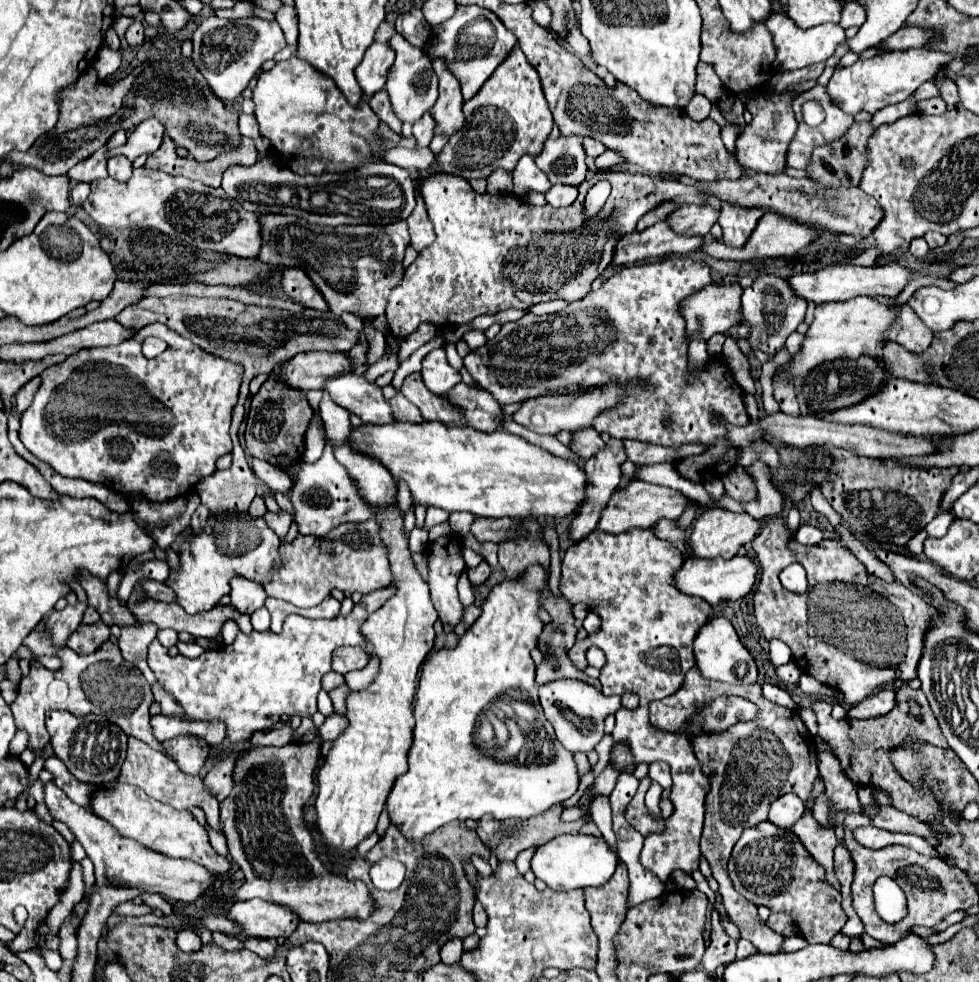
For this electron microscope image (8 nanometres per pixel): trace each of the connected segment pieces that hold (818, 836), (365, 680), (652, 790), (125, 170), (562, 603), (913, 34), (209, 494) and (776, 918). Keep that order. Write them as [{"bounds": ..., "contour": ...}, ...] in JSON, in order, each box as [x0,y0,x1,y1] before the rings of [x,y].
[{"bounds":[789,814,839,890],"contour":[[[805,814],[797,824],[789,828],[807,848],[807,852],[825,868],[827,882],[839,890],[839,882],[835,880],[835,866],[833,866],[833,848],[837,844],[835,832],[819,828],[811,814]]]},{"bounds":[345,656,379,690],"contour":[[[373,656],[371,662],[369,662],[363,670],[359,670],[359,672],[349,672],[349,674],[345,676],[347,686],[353,688],[353,690],[365,688],[365,686],[369,684],[369,680],[375,678],[375,672],[377,672],[377,670],[379,670],[379,660],[375,660],[375,656]]]},{"bounds":[645,780,663,818],"contour":[[[651,780],[651,786],[649,786],[647,796],[645,796],[645,806],[647,806],[647,810],[651,812],[651,816],[655,816],[655,818],[661,818],[661,808],[659,808],[661,792],[663,792],[663,788],[661,788],[657,782]]]},{"bounds":[107,156,133,182],"contour":[[[113,156],[107,162],[107,170],[109,170],[111,178],[115,178],[119,182],[127,182],[131,178],[133,164],[131,164],[131,160],[127,160],[127,156]]]},{"bounds":[537,590,601,688],"contour":[[[547,590],[543,594],[543,600],[541,600],[541,606],[553,616],[553,622],[545,626],[543,634],[539,636],[539,648],[541,652],[545,654],[545,662],[541,666],[537,666],[537,684],[547,684],[547,682],[553,682],[553,680],[559,680],[559,678],[577,678],[577,680],[585,680],[585,682],[591,682],[595,688],[601,688],[599,680],[593,680],[589,676],[585,676],[583,672],[579,672],[569,660],[567,660],[567,650],[575,644],[575,634],[577,634],[577,628],[573,626],[573,612],[571,612],[571,604],[565,600],[565,598],[553,598],[551,592]]]},{"bounds":[881,28,931,54],"contour":[[[903,28],[897,30],[895,34],[891,34],[887,40],[883,40],[881,46],[881,54],[885,52],[903,52],[909,48],[921,48],[927,40],[929,40],[931,32],[925,32],[921,28]]]},{"bounds":[197,404,257,516],"contour":[[[237,404],[235,410],[232,412],[230,436],[233,445],[231,451],[233,461],[231,468],[229,468],[229,470],[216,470],[215,474],[207,476],[205,480],[201,480],[201,482],[197,484],[199,498],[201,498],[201,502],[207,506],[209,516],[217,516],[217,514],[223,514],[223,512],[247,512],[249,506],[251,506],[251,500],[253,500],[255,494],[257,494],[257,478],[255,478],[255,472],[251,470],[247,458],[243,456],[243,448],[241,448],[241,444],[239,444],[238,431],[245,414],[245,408],[240,404]]]},{"bounds":[767,914,800,937],"contour":[[[771,914],[767,918],[767,926],[785,937],[800,935],[799,928],[793,921],[793,916],[787,916],[787,914]]]}]

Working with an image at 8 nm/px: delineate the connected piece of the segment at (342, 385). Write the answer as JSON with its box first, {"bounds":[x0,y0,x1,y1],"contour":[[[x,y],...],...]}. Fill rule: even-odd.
{"bounds":[323,376,393,424],"contour":[[[337,376],[335,380],[327,380],[327,388],[323,388],[323,392],[327,392],[335,404],[347,408],[351,414],[357,414],[365,424],[393,422],[391,406],[385,402],[381,388],[373,382],[367,382],[363,376]]]}

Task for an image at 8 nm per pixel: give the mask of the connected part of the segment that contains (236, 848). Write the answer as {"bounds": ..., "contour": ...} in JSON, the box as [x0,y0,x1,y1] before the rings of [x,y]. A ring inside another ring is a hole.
{"bounds":[221,734,373,922],"contour":[[[319,734],[313,742],[289,742],[281,748],[275,746],[253,746],[235,764],[231,796],[221,802],[221,824],[227,838],[229,854],[233,862],[243,870],[245,884],[237,890],[235,900],[261,898],[273,902],[297,914],[305,922],[327,922],[335,918],[367,918],[373,910],[373,902],[367,886],[361,880],[349,882],[345,876],[329,874],[317,854],[311,834],[303,826],[303,806],[315,792],[315,770],[321,762],[321,740]]]}

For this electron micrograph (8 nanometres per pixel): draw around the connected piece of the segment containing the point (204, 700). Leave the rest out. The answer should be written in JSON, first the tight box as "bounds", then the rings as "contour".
{"bounds":[147,586,395,744],"contour":[[[395,586],[365,594],[349,616],[337,616],[333,620],[313,620],[291,614],[281,634],[239,634],[233,644],[207,650],[193,660],[183,654],[169,656],[167,648],[163,648],[159,640],[153,640],[149,644],[147,664],[185,708],[189,718],[203,722],[219,720],[227,726],[227,740],[231,744],[243,744],[253,732],[273,728],[283,714],[313,716],[317,712],[321,678],[331,670],[333,650],[339,646],[365,648],[367,640],[363,640],[361,624],[393,594]]]}

